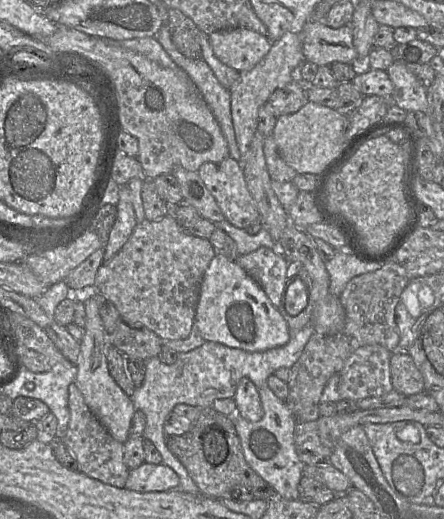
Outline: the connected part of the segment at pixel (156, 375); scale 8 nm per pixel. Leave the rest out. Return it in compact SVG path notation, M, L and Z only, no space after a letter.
M307 323L300 330L289 330L289 341L280 347L265 351L251 352L228 347L219 342L206 341L201 346L185 353L178 353L177 361L166 365L157 357L145 361L145 378L140 387L136 387L130 397L135 406L145 414L146 426L142 437L150 440L162 456L162 463L173 469L180 479L180 490L200 494L197 485L189 476L185 466L176 458L166 445L164 422L177 404L188 404L200 408L211 407L216 399L233 398L240 380L249 378L255 386L267 385L271 374L281 368L291 368L299 359L305 345L314 333L311 323Z

